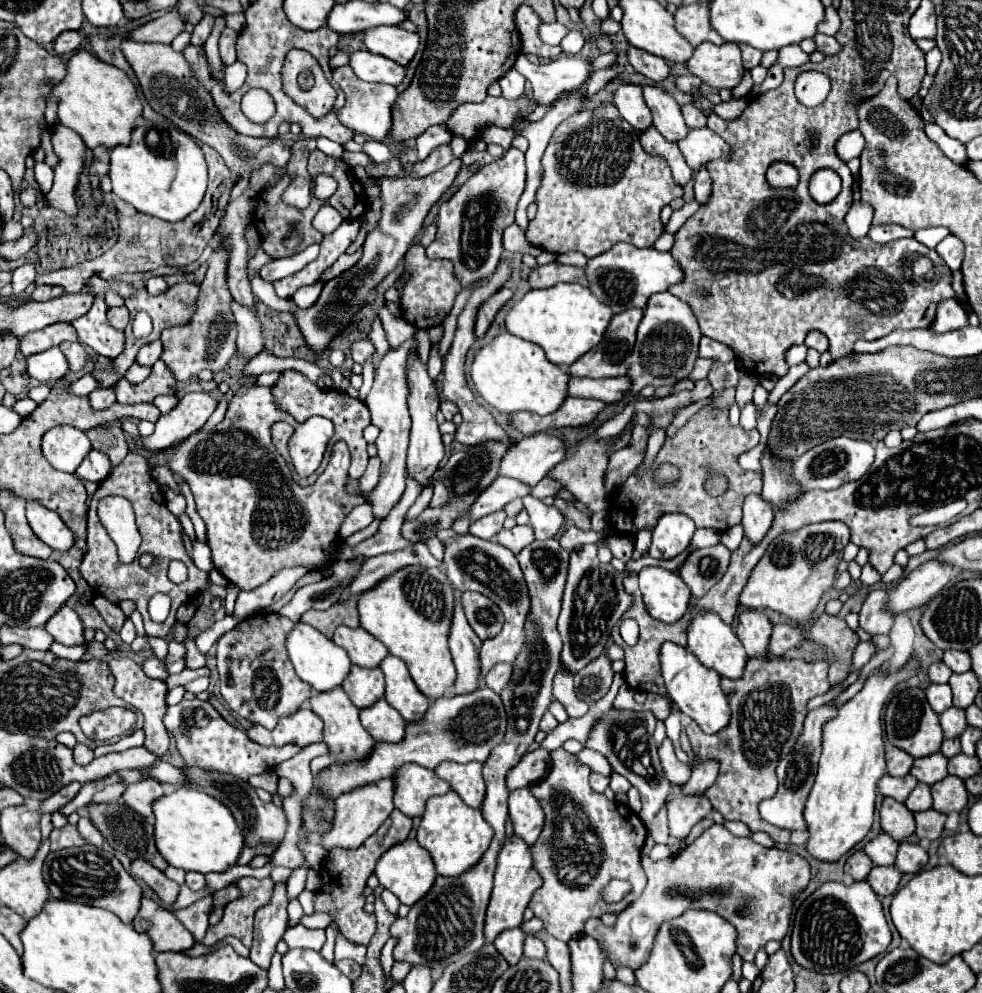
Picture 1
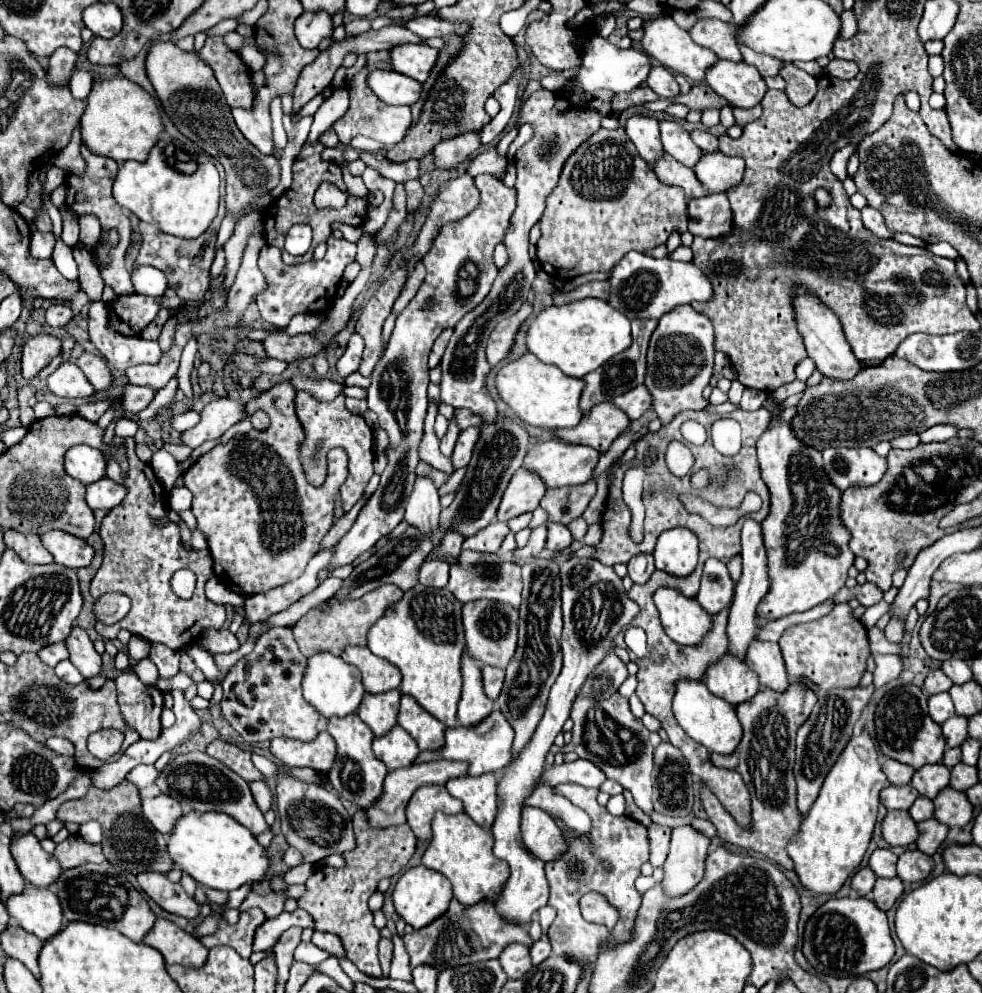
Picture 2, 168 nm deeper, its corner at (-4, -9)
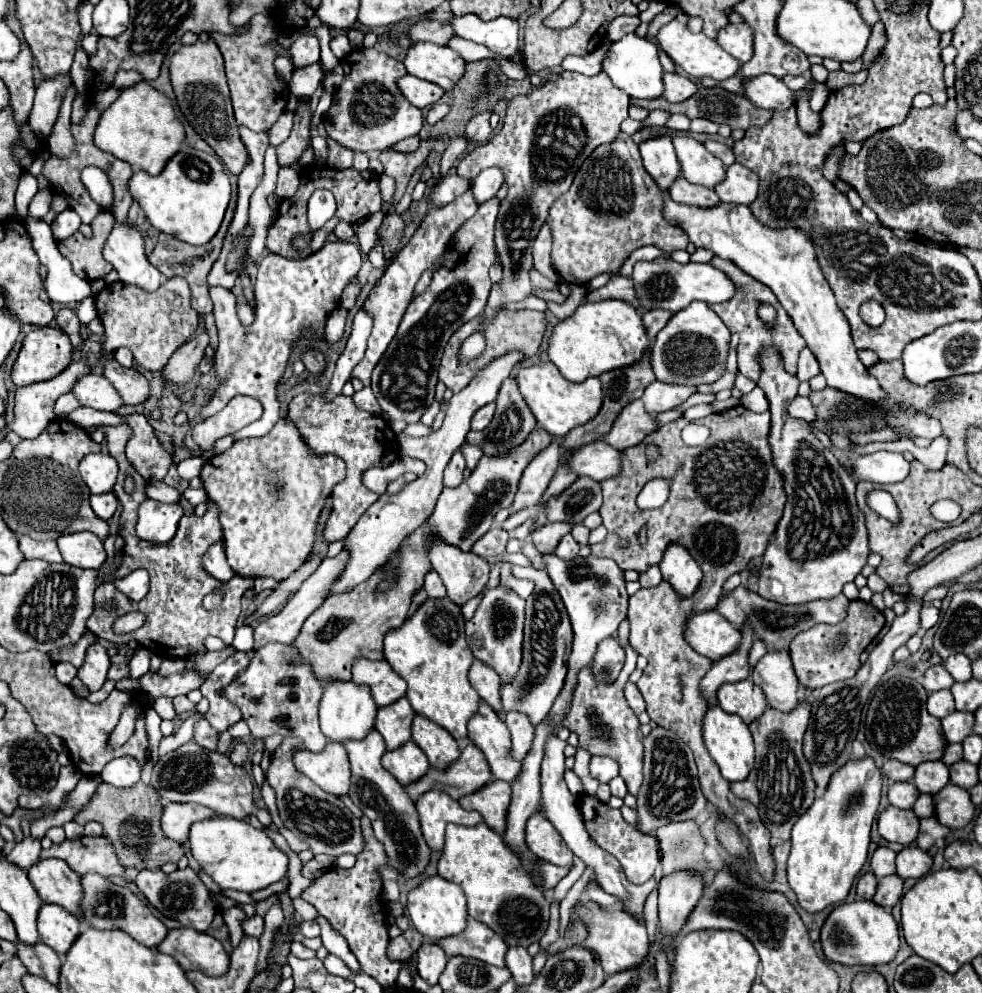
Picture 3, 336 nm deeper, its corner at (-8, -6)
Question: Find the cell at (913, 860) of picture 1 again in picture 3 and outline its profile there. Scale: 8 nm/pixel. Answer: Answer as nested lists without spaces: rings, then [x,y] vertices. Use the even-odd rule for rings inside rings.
[[[908,846],[896,856],[896,868],[900,878],[922,878],[932,868],[932,856],[918,846]]]

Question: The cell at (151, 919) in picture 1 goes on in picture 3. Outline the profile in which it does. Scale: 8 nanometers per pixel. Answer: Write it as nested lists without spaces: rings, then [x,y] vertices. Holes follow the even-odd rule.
[[[192,928],[170,930],[158,950],[172,956],[184,970],[198,970],[206,976],[222,976],[230,964],[228,952],[216,938]]]

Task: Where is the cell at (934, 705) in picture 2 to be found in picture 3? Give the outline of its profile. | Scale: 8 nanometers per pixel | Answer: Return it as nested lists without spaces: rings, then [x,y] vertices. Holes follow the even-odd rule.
[[[938,690],[938,692],[932,692],[928,696],[928,712],[936,718],[944,718],[948,716],[950,712],[954,712],[954,698],[952,698],[952,692],[950,690]]]

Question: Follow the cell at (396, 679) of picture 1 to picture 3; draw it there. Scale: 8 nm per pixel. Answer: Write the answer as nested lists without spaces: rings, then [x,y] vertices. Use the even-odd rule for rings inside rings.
[[[414,716],[412,740],[424,750],[430,764],[436,768],[446,768],[446,764],[454,762],[460,756],[456,740],[446,732],[446,728],[426,720],[424,716]]]

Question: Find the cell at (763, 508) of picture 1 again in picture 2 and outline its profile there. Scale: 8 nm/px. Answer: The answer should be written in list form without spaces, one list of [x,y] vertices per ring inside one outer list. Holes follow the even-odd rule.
[[[752,519],[744,521],[742,529],[742,575],[740,581],[736,583],[736,595],[730,607],[728,615],[728,653],[740,661],[746,659],[746,649],[756,637],[756,607],[760,599],[768,591],[768,573],[766,573],[766,549],[762,547],[762,527],[760,523],[754,523]]]

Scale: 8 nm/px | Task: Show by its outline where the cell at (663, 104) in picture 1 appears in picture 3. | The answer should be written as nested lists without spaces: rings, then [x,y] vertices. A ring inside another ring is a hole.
[[[674,136],[672,142],[682,168],[682,176],[686,176],[686,180],[714,188],[724,178],[724,164],[718,158],[710,156],[702,142],[690,136]]]

